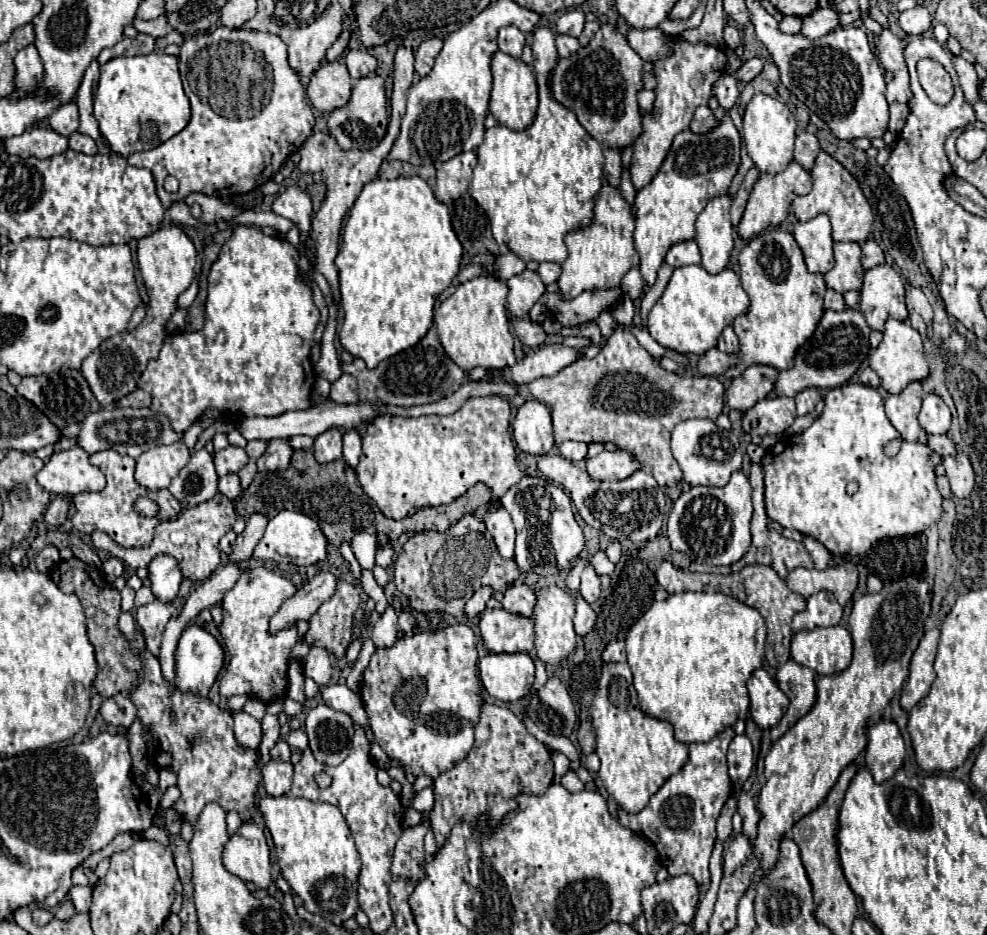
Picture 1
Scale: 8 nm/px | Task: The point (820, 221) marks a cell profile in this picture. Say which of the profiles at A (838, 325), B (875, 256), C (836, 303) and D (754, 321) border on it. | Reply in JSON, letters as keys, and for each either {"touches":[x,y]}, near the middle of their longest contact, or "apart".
{"A":"apart","B":"apart","C":"apart","D":{"touches":[803,256]}}

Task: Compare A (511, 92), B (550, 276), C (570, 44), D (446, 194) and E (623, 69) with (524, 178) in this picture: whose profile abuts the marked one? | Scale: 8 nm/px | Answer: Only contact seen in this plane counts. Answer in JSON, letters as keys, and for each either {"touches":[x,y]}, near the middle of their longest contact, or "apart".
{"A":{"touches":[536,109]},"B":{"touches":[550,261]},"C":{"touches":[556,47]},"D":{"touches":[472,170]},"E":{"touches":[571,108]}}

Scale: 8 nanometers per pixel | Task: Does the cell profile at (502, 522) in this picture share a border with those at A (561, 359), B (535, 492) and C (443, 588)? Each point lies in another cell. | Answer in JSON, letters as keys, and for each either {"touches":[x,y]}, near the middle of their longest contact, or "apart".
{"A":"apart","B":{"touches":[513,525]},"C":{"touches":[494,543]}}

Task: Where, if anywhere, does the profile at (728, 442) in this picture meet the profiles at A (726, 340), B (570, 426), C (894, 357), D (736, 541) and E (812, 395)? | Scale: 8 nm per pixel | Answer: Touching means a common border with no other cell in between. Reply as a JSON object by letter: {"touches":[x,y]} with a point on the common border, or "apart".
{"A":"apart","B":{"touches":[670,437]},"C":"apart","D":{"touches":[713,486]},"E":"apart"}

